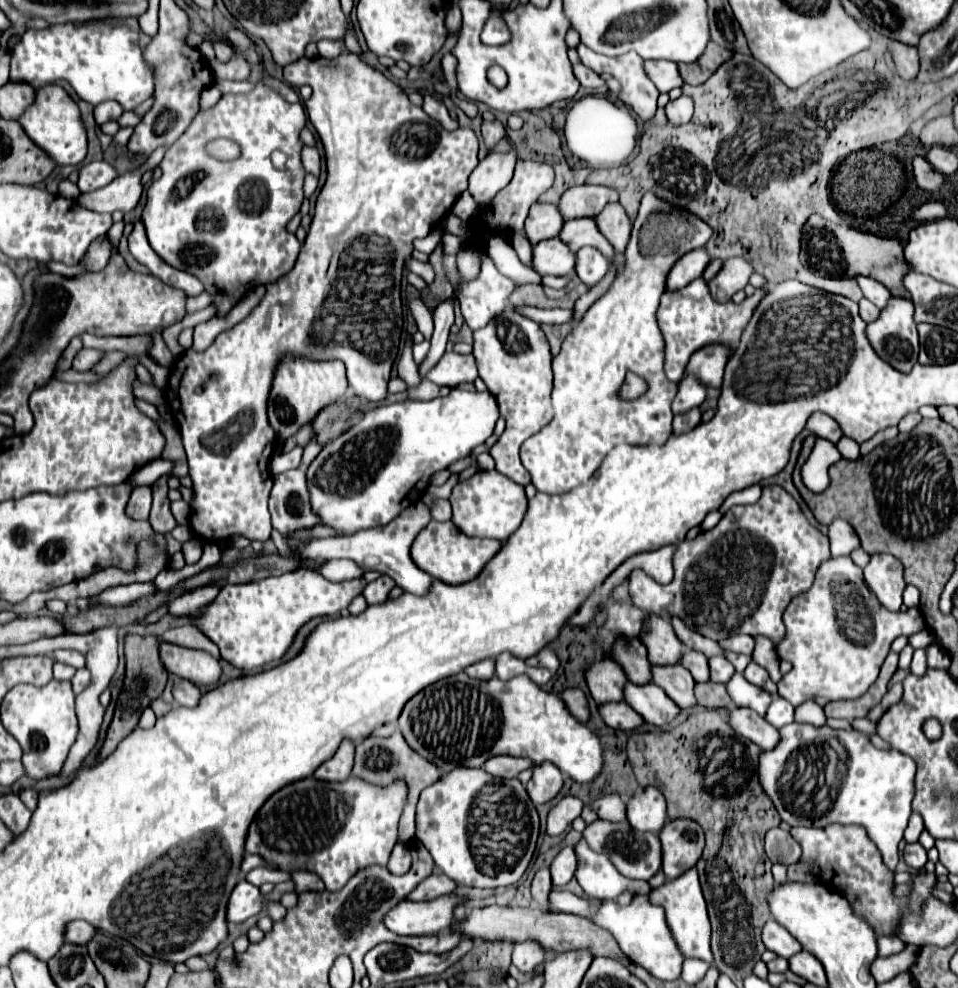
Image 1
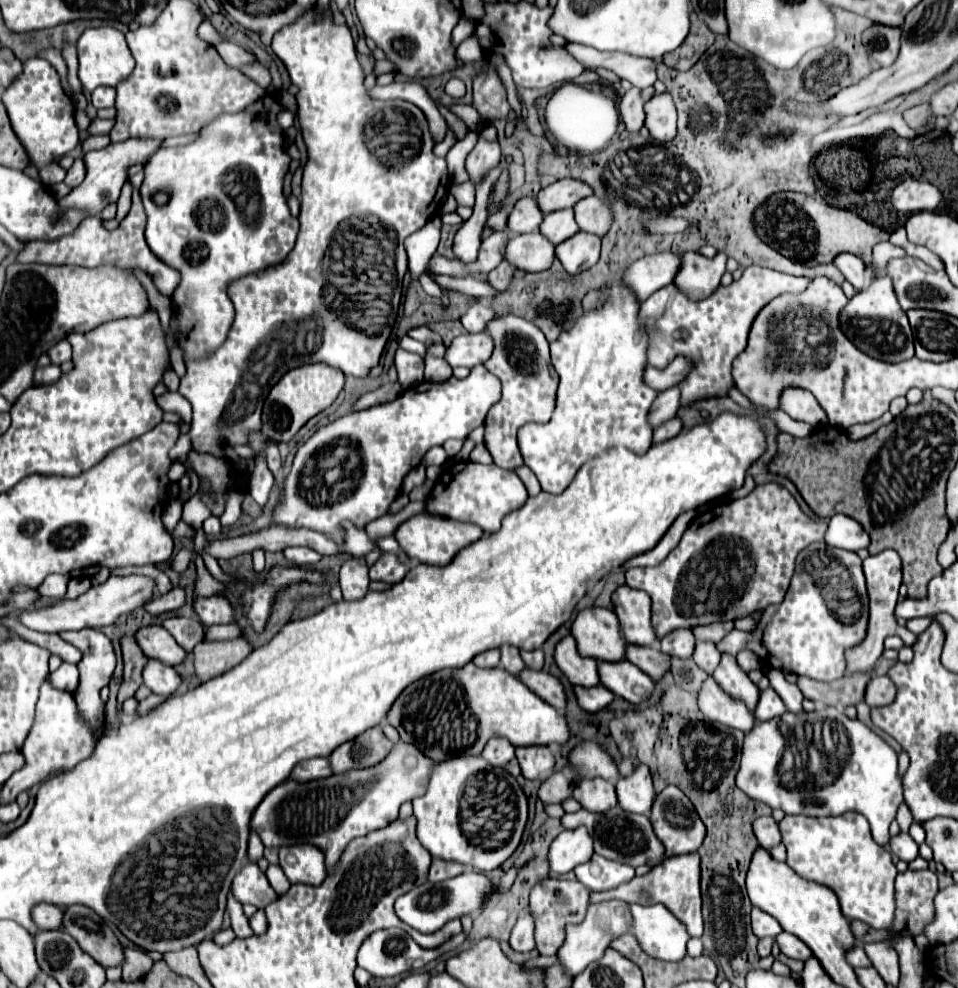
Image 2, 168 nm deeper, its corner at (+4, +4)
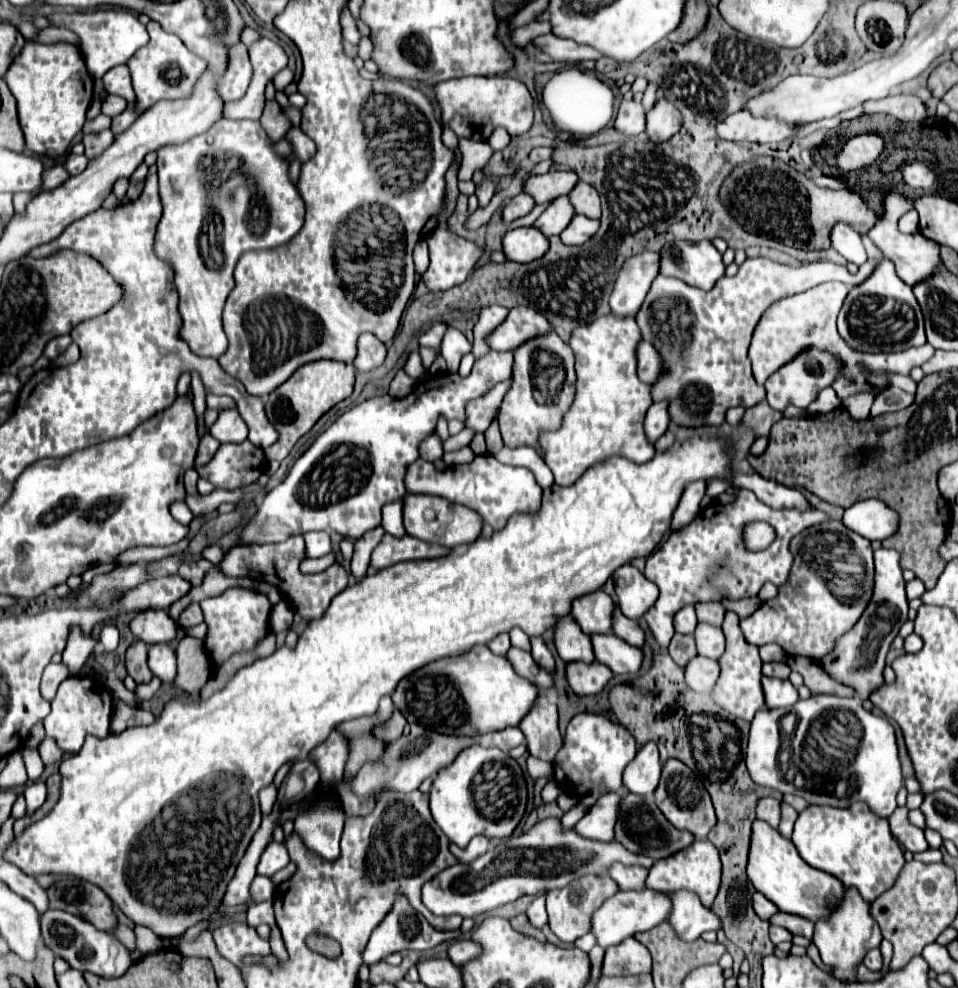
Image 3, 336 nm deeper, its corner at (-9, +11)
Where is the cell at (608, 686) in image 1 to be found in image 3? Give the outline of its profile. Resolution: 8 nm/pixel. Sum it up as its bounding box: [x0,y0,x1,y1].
[554,615,594,663]

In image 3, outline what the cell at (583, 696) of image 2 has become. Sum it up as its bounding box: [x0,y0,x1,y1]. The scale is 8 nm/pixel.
[566,663,612,695]

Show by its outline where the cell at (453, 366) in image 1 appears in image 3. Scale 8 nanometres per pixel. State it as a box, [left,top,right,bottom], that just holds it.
[488,307,554,351]

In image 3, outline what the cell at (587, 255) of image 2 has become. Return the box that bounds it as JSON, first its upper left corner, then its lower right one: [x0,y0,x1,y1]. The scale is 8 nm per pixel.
[560,213,600,245]

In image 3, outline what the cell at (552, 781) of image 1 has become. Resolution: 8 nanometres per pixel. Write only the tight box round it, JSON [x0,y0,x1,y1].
[518,691,562,763]

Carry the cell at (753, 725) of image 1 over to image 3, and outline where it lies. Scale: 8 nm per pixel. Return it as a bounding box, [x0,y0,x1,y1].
[684,655,718,695]

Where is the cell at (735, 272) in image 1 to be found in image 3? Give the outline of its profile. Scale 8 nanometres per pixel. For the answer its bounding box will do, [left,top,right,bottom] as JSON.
[660,241,724,291]

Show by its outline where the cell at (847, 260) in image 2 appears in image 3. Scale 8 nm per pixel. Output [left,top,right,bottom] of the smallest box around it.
[830,223,866,265]

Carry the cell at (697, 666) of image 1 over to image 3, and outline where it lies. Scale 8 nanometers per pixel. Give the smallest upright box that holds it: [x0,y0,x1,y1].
[674,607,696,635]

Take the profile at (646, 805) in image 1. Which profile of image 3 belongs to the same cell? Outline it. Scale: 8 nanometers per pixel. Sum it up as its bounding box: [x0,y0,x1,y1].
[624,741,662,795]

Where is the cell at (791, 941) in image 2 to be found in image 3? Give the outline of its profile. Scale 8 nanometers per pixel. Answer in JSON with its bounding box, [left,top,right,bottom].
[770,911,814,939]

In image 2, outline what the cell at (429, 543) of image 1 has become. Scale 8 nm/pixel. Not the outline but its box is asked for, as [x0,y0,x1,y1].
[395,512,483,566]

